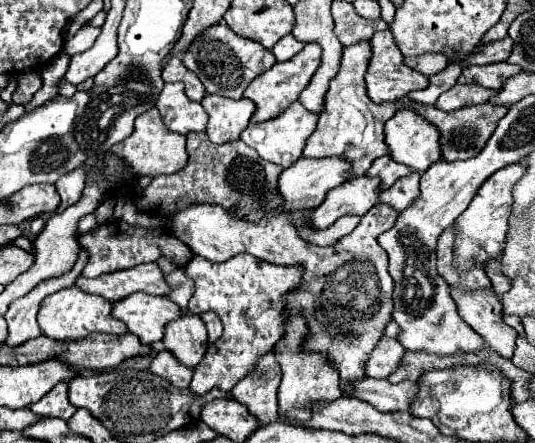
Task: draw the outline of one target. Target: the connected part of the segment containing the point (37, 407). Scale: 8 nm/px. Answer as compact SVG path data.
M66 382L56 384L44 398L34 402L30 406L30 410L38 416L54 416L54 418L62 418L62 420L68 420L76 412L76 408L72 408L72 404L68 402L68 384Z

